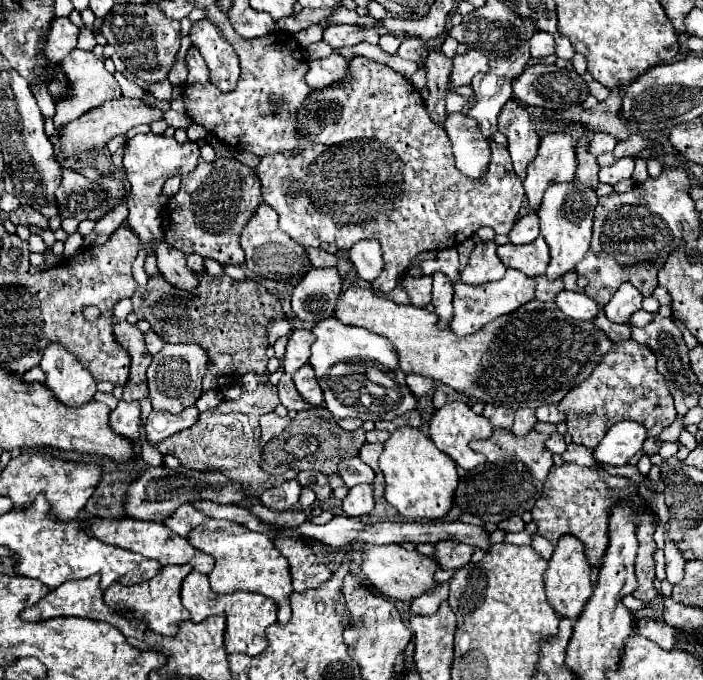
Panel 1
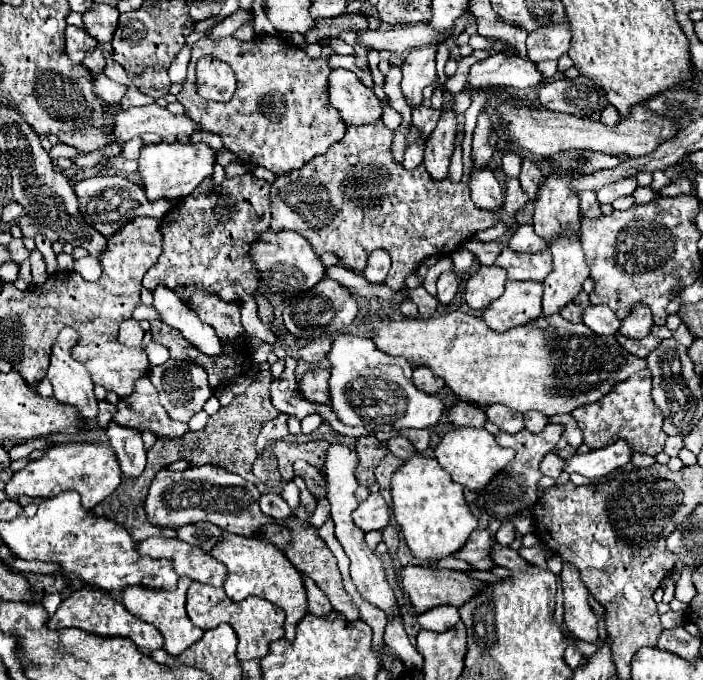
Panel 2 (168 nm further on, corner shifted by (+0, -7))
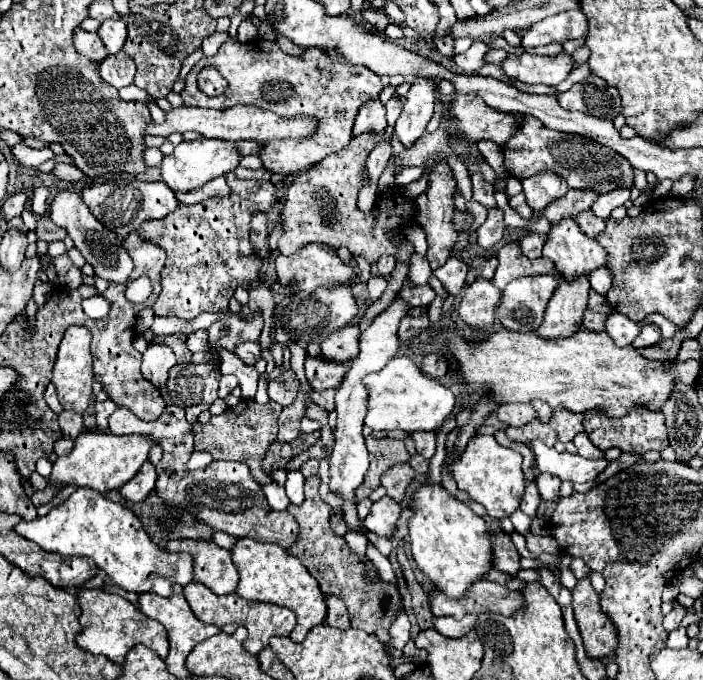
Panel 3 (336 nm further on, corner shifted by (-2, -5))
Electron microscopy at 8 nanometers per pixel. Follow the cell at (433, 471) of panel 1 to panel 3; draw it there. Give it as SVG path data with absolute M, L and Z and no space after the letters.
M418 486L418 490L414 492L410 506L414 508L414 516L410 520L410 546L412 546L412 556L416 566L432 580L432 584L444 592L448 598L458 600L462 596L466 596L466 592L470 590L470 586L478 580L482 580L484 574L488 574L494 566L492 566L492 540L490 540L490 530L486 528L486 522L474 514L464 502L456 500L452 494L448 494L442 486Z

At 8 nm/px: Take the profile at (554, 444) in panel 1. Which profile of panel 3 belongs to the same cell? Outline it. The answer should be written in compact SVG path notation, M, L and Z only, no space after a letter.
M538 474L538 478L536 478L536 486L538 486L540 498L548 500L548 502L554 502L558 498L560 484L562 484L560 478L554 478L552 474Z

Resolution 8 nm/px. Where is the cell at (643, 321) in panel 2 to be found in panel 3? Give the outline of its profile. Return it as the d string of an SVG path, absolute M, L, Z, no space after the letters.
M644 326L642 328L642 332L640 332L640 336L634 340L634 348L648 348L648 346L654 346L654 344L658 344L662 340L662 332L660 332L660 328L658 326Z

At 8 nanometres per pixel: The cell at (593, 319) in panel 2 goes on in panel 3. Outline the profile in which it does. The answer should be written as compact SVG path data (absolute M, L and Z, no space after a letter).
M610 312L606 320L606 332L614 342L618 342L618 346L630 346L640 334L640 324L632 322L620 312Z

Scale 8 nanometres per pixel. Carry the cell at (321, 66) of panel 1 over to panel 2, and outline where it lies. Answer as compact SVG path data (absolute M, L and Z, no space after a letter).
M334 68L328 76L328 98L346 124L370 124L382 116L380 100L372 88L346 68Z

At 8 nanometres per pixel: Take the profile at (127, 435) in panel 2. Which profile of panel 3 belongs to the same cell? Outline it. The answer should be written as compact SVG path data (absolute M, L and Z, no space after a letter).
M146 460L144 466L138 470L138 474L130 482L126 482L126 486L122 486L122 490L118 490L118 494L122 494L122 498L126 498L130 502L144 502L144 498L148 498L152 494L154 482L156 482L156 470Z

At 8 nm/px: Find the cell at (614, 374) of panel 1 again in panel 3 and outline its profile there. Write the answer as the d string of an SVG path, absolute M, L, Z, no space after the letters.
M636 406L636 410L630 410L624 418L608 418L598 412L586 412L584 414L584 432L592 440L594 446L600 450L610 450L610 448L620 448L622 452L634 452L634 454L644 454L648 450L658 450L662 452L668 448L668 434L664 426L664 414L662 412L652 412L648 408Z

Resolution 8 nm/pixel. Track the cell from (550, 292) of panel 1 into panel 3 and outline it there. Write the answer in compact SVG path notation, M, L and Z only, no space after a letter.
M586 310L584 312L584 328L592 330L592 332L604 332L604 322L606 322L606 314L596 314Z

